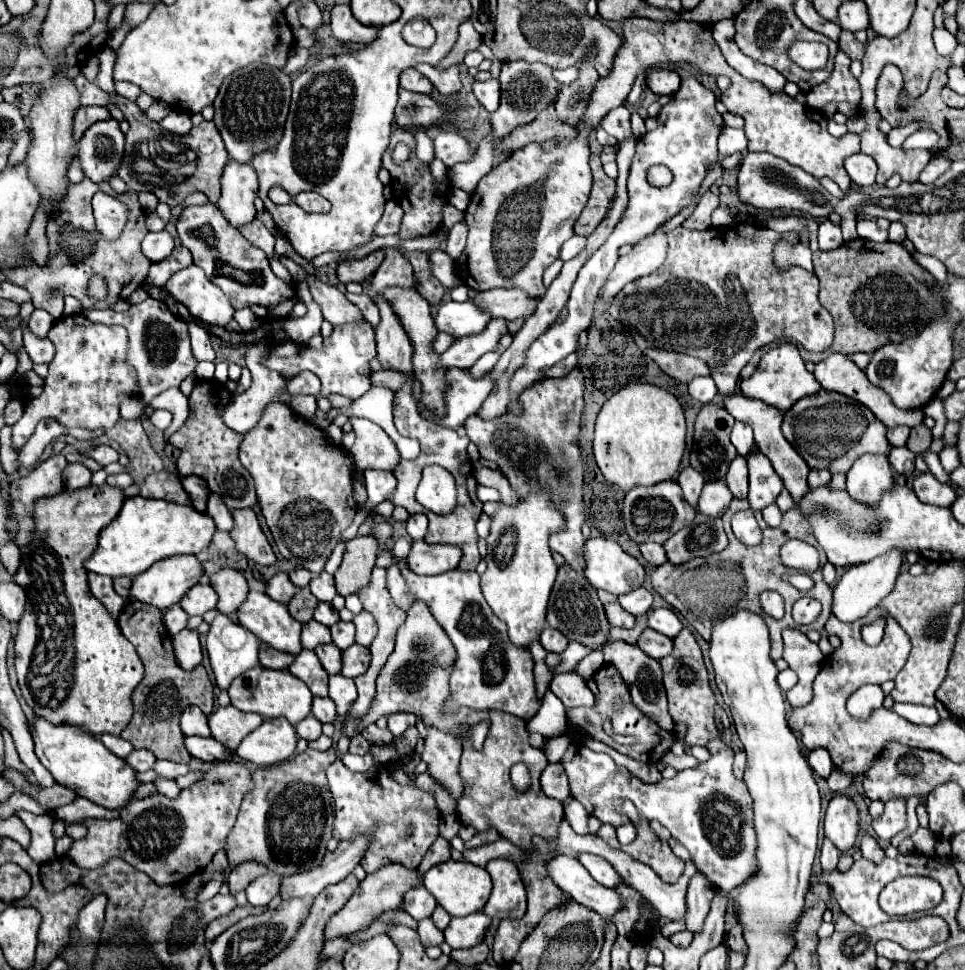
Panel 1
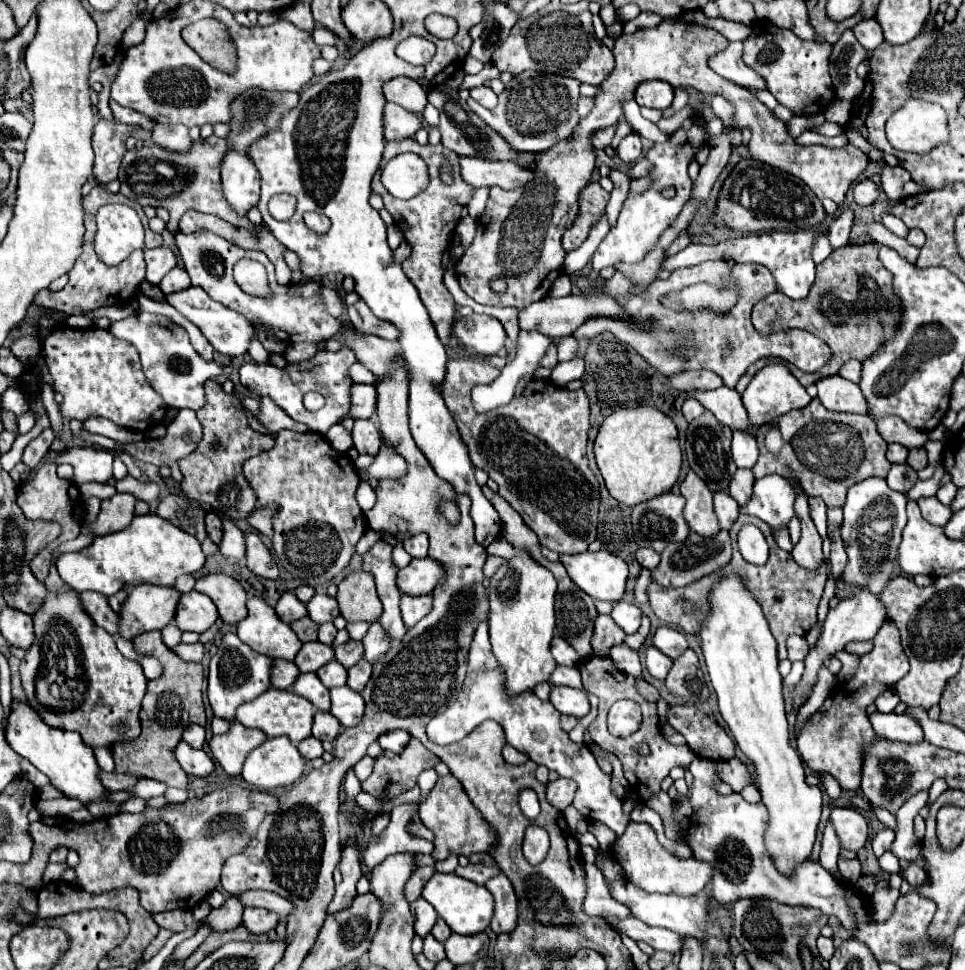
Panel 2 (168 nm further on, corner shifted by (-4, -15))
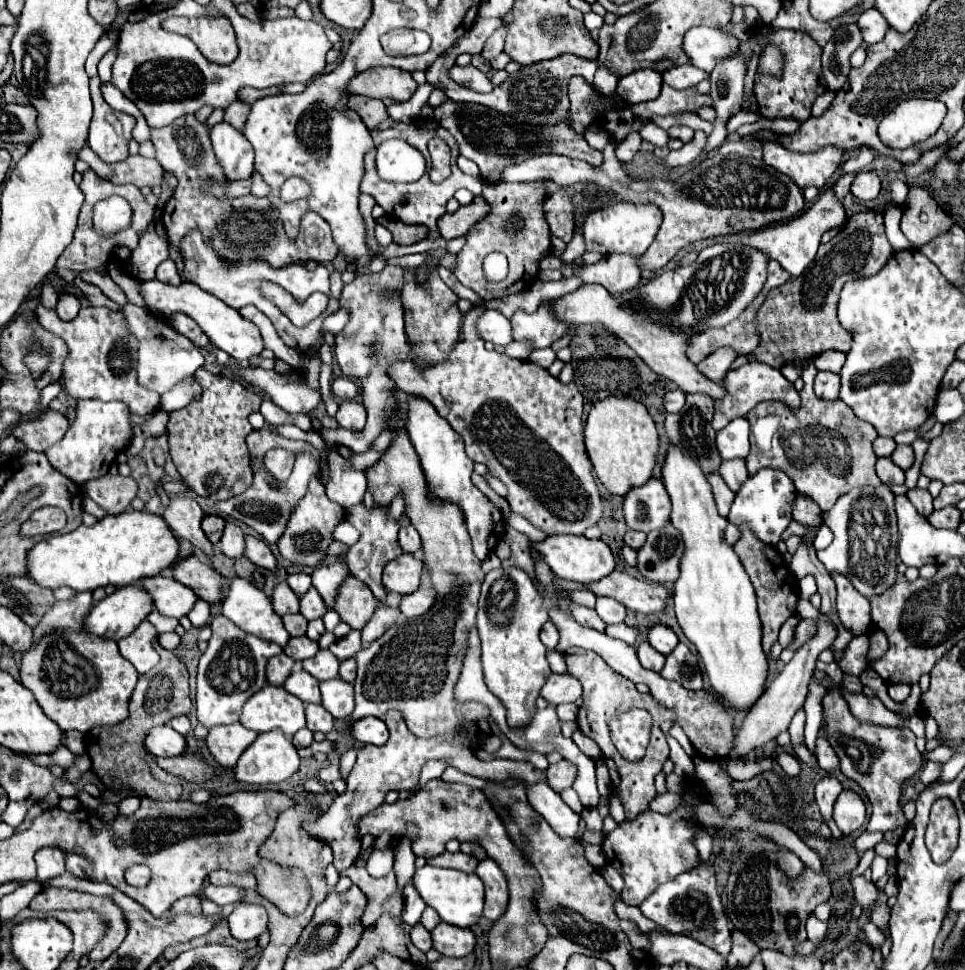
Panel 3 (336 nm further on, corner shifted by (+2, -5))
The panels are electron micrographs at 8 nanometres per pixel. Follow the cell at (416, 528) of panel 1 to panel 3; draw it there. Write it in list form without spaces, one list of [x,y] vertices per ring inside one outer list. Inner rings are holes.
[[[403,525],[399,531],[399,543],[405,553],[421,551],[421,537],[413,525]]]

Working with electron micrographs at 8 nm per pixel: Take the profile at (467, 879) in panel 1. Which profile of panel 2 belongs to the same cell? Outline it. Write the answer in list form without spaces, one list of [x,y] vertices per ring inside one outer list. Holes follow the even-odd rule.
[[[435,873],[429,879],[429,883],[425,885],[423,897],[435,907],[439,917],[445,919],[445,923],[451,927],[453,933],[473,935],[473,933],[481,933],[489,927],[489,921],[493,915],[493,895],[477,883],[461,879],[459,875],[453,875],[453,873],[449,873],[449,875]]]

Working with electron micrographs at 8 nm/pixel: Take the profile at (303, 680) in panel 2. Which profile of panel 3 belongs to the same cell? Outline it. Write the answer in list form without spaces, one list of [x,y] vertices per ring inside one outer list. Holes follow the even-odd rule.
[[[295,669],[289,679],[283,685],[291,695],[299,697],[303,703],[321,703],[321,693],[319,693],[319,681],[311,677],[303,669]]]

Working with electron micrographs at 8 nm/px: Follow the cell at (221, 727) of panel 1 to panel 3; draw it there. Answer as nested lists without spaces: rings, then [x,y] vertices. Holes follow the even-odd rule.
[[[241,723],[219,725],[213,727],[207,735],[207,749],[215,757],[215,761],[223,767],[235,767],[241,753],[255,741],[257,733],[245,729]]]

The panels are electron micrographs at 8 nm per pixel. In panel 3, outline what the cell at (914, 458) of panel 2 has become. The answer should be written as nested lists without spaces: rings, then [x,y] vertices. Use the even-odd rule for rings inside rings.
[[[897,445],[895,453],[891,455],[891,461],[907,471],[913,465],[913,449],[911,449],[911,445]]]

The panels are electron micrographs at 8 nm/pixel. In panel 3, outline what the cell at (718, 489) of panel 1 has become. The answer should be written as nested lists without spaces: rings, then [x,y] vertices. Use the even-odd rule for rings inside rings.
[[[715,471],[709,475],[709,483],[713,487],[713,495],[715,495],[715,503],[717,503],[717,509],[719,509],[719,515],[721,517],[727,517],[729,513],[729,507],[735,499],[735,493],[725,485],[725,481],[721,479],[721,475]]]

